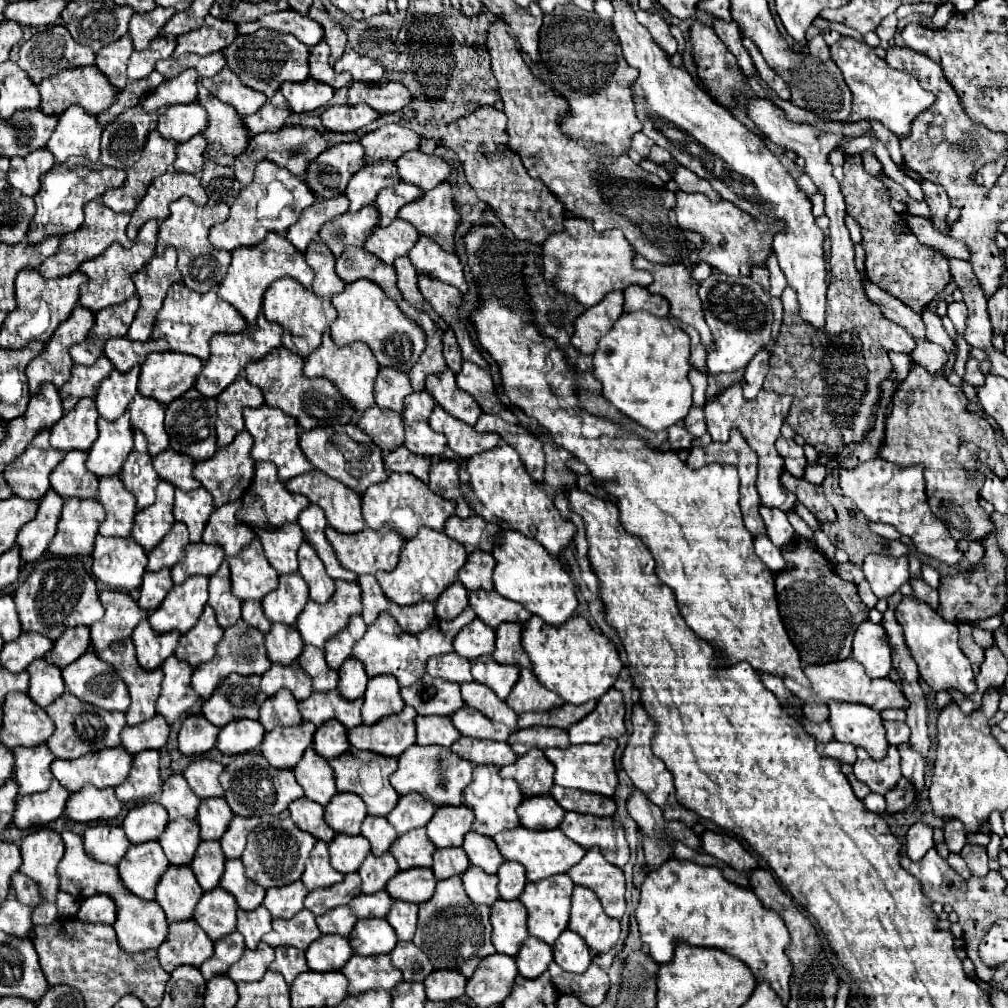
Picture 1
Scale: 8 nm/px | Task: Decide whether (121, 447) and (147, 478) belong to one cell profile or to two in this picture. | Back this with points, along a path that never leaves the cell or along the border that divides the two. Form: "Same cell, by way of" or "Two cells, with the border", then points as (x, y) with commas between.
Two cells, with the border (118, 475), (120, 474), (120, 469), (122, 469), (125, 460), (131, 455), (131, 452), (133, 451), (134, 431)

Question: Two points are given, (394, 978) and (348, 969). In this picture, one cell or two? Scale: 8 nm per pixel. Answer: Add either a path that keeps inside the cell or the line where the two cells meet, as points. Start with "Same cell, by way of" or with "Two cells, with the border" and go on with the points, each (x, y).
Same cell, by way of (356, 978)

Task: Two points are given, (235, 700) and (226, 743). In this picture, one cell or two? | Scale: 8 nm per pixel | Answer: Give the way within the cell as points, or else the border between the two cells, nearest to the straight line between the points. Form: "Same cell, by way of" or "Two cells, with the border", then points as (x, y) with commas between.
Two cells, with the border (220, 729), (222, 727), (226, 727), (227, 724), (230, 724), (232, 721), (235, 720), (259, 719)

